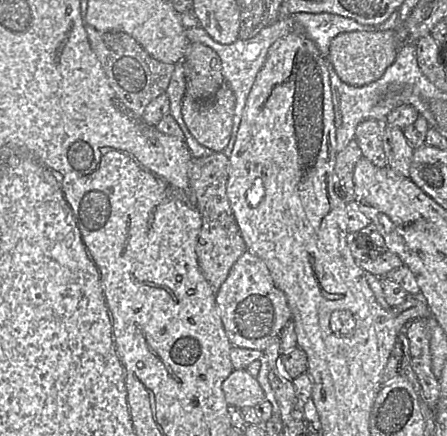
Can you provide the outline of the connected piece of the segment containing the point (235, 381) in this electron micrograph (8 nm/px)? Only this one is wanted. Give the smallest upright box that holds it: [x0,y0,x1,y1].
[222,369,265,407]

